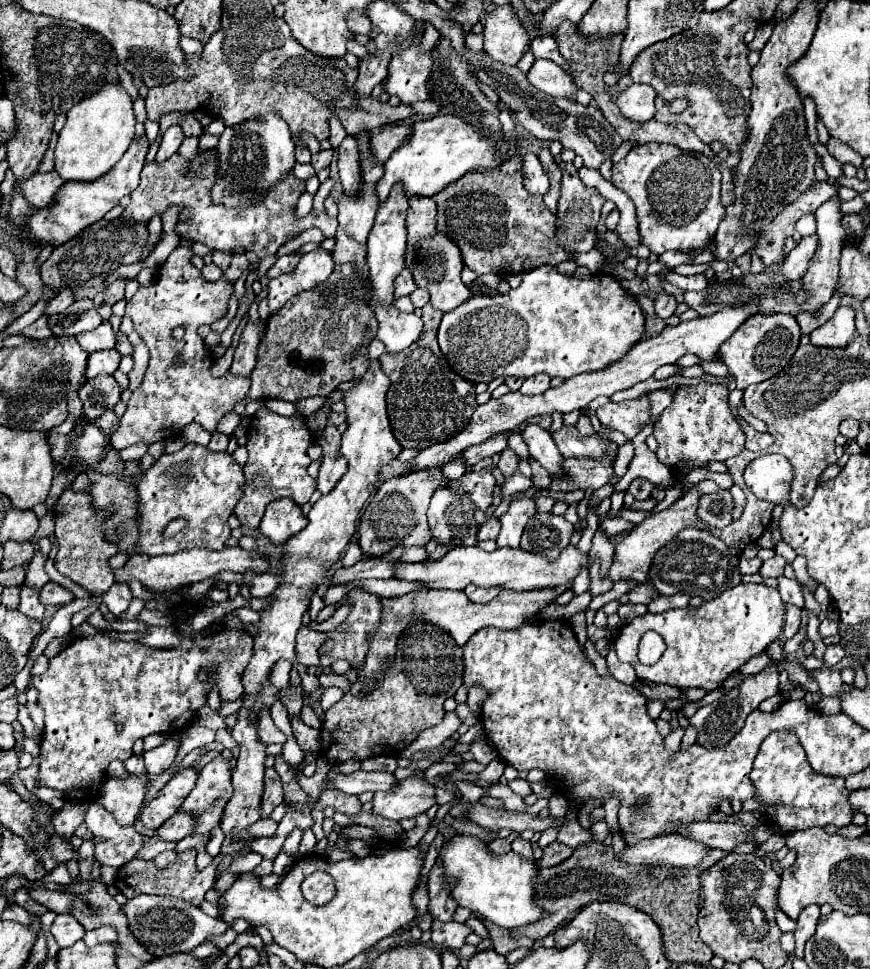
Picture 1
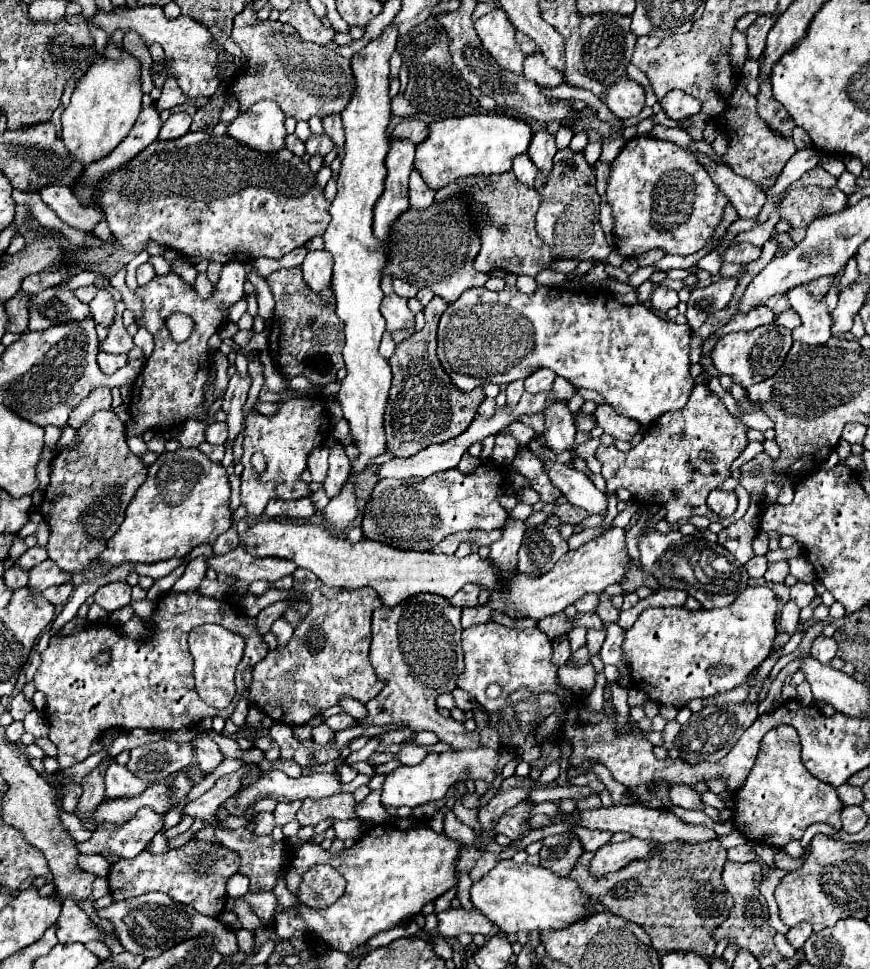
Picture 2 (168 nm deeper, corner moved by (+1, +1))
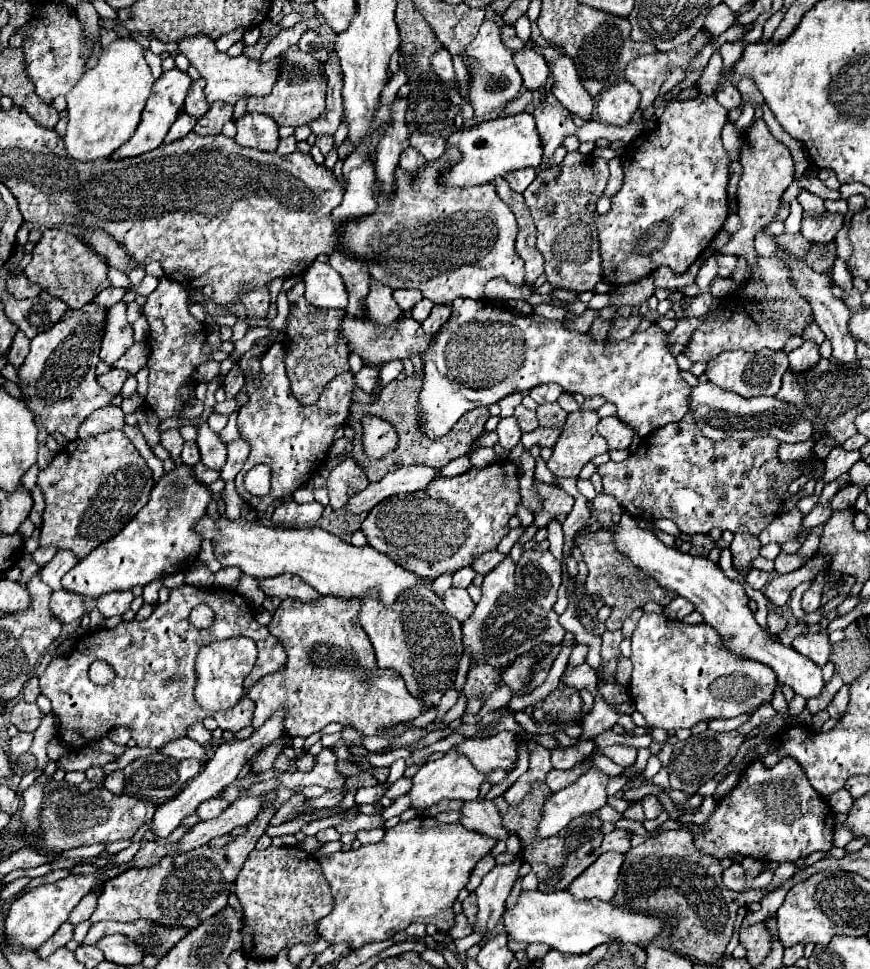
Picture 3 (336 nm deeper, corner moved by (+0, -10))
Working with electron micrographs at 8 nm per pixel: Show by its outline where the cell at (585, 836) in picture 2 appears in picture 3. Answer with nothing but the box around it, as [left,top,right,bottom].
[602,829,630,853]

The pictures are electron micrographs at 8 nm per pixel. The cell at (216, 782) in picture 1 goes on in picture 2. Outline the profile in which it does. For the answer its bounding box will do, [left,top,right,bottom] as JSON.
[193,734,223,774]

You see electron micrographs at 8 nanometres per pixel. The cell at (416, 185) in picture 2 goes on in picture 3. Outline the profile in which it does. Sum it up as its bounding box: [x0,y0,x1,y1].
[398,147,426,171]

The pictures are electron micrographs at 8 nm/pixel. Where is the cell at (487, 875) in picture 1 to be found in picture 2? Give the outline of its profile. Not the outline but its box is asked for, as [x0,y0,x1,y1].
[471,860,591,934]

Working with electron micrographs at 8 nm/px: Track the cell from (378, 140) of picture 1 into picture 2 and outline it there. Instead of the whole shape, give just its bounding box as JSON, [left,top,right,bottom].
[391,120,429,144]

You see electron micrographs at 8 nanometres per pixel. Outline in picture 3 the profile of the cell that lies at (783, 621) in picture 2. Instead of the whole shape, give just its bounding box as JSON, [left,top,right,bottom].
[768,613,786,635]

